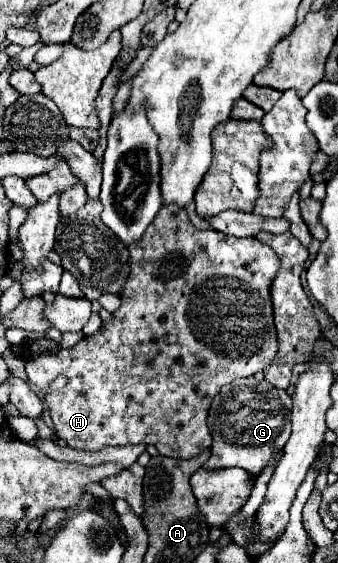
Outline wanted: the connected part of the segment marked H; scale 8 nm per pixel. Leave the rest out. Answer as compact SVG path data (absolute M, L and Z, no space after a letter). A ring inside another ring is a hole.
M168 204L162 206L152 224L146 228L142 238L134 244L130 244L130 278L126 286L120 292L122 306L114 312L114 320L110 326L102 326L94 336L84 336L76 346L72 348L62 348L56 354L42 354L26 362L26 376L28 382L44 392L46 404L50 408L52 420L54 420L54 430L60 438L68 442L70 448L74 450L88 450L88 452L98 452L104 446L126 446L126 444L154 444L162 456L168 458L194 458L202 450L210 448L212 436L206 424L208 408L212 398L220 392L220 388L236 378L246 378L254 376L256 372L268 368L276 354L278 354L278 338L276 338L276 328L274 328L274 314L272 314L272 298L270 298L270 286L272 280L280 268L280 260L276 252L258 242L256 238L234 238L216 230L198 230L192 226L188 220L188 214L184 208L178 204ZM56 376L66 376L66 386L60 390L48 390L50 384L56 380Z

